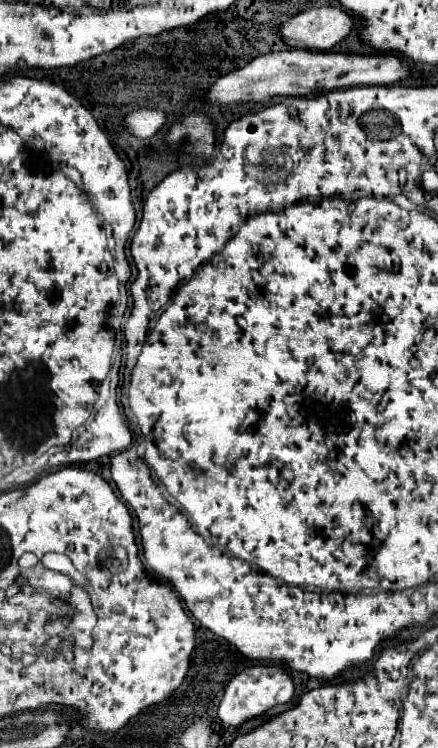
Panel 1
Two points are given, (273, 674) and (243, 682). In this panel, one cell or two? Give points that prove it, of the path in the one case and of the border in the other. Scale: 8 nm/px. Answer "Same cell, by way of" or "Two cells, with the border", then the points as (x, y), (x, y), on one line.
Same cell, by way of (272, 683), (245, 684)

